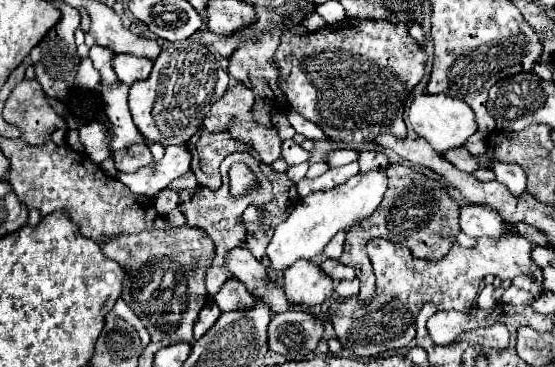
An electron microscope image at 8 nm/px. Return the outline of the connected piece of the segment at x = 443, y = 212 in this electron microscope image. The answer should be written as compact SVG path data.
M389 165L387 179L389 179L389 187L385 191L381 205L375 209L375 221L365 221L361 225L355 225L351 231L347 231L345 247L339 257L343 265L351 265L359 269L357 279L361 281L361 291L359 291L361 301L369 301L377 291L373 267L365 249L369 239L377 239L377 237L391 239L407 247L411 255L417 259L439 261L447 255L447 251L455 243L455 233L459 231L457 223L459 223L461 205L447 195L445 187L435 179L433 173L417 171L405 165Z

